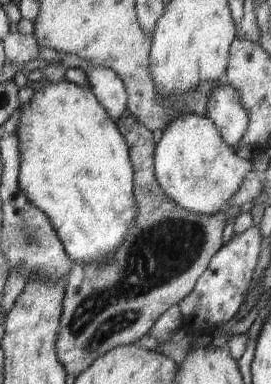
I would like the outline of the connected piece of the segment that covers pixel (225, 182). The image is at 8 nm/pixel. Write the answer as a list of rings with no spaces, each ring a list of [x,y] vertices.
[[[173,114],[162,131],[163,137],[154,151],[154,173],[163,192],[189,213],[215,215],[226,211],[233,195],[252,171],[253,161],[242,159],[236,150],[226,145],[208,117]]]

